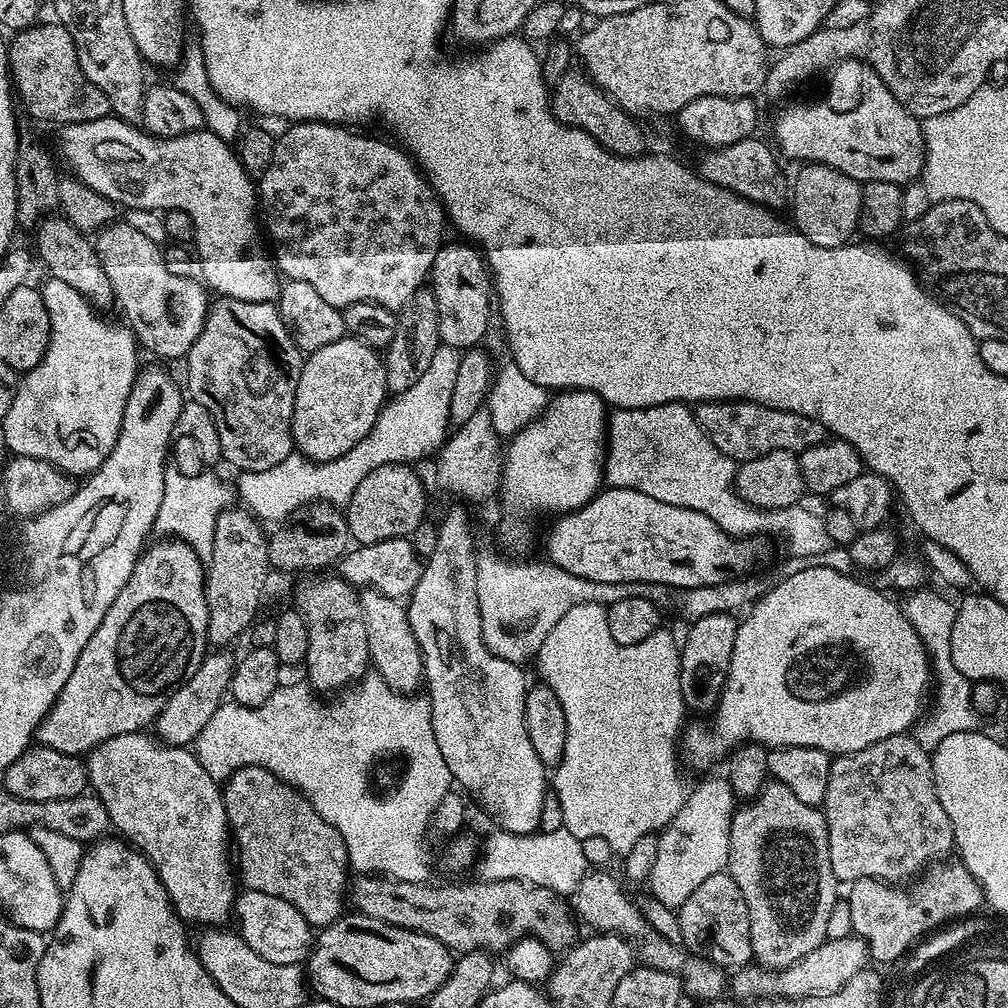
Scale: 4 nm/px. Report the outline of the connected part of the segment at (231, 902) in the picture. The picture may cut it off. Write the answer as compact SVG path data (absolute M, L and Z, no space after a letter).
M141 730L130 734L118 734L106 742L102 742L91 752L87 753L86 763L88 766L88 782L91 791L106 806L108 819L113 829L117 828L119 835L125 841L131 842L139 851L143 852L152 861L152 867L160 875L166 894L170 898L172 907L176 909L176 915L185 922L200 924L199 926L224 926L227 920L234 916L236 897L238 895L238 876L234 871L233 861L230 859L230 829L226 818L226 806L224 805L224 793L217 777L206 774L206 770L200 765L200 759L196 757L195 751L184 746L165 744L155 735Z

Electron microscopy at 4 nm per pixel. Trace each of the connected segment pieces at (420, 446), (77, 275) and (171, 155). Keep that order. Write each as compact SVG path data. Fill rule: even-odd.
M441 346L430 366L426 366L426 374L422 374L410 390L389 399L378 414L370 434L366 434L358 446L346 450L340 458L317 464L293 450L289 456L282 458L282 462L278 462L278 466L270 466L270 470L240 472L234 481L239 503L261 521L283 522L294 510L313 504L315 500L337 506L347 505L354 490L358 490L358 482L362 482L370 470L378 470L378 466L417 462L428 455L431 457L444 444L450 432L448 407L460 358L461 353L457 349Z
M49 214L35 229L35 255L48 267L47 275L53 280L66 282L66 286L74 286L78 294L82 294L90 301L93 308L105 310L116 304L116 294L106 278L106 270L102 270L102 262L98 258L93 241L85 233L78 231L69 220L60 214Z
M111 114L94 122L65 124L59 132L60 152L72 167L69 168L71 175L90 186L90 190L98 190L98 194L125 209L182 210L190 214L198 268L203 283L217 297L229 296L242 302L272 302L279 297L282 276L269 253L268 256L264 253L265 241L258 219L258 188L236 157L235 147L229 141L207 130L187 132L181 136L154 136L143 127Z

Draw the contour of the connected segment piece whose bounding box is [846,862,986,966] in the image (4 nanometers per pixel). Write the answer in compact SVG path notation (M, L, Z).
M948 862L933 863L919 879L907 886L874 878L851 881L849 888L852 889L846 893L850 906L850 926L853 933L868 945L869 957L877 960L877 965L888 966L899 961L896 959L900 955L903 957L912 943L923 940L949 922L959 921L959 916L968 916L985 907L980 881L972 877L970 870L959 862L944 863Z

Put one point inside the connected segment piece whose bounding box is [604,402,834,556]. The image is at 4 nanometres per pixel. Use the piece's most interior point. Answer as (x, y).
(661, 450)

